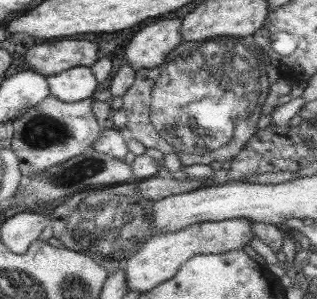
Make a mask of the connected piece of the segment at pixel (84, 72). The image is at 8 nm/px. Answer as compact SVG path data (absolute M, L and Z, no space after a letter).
M76 66L63 73L48 76L51 84L51 96L65 102L79 102L95 96L98 80L93 76L92 67Z

